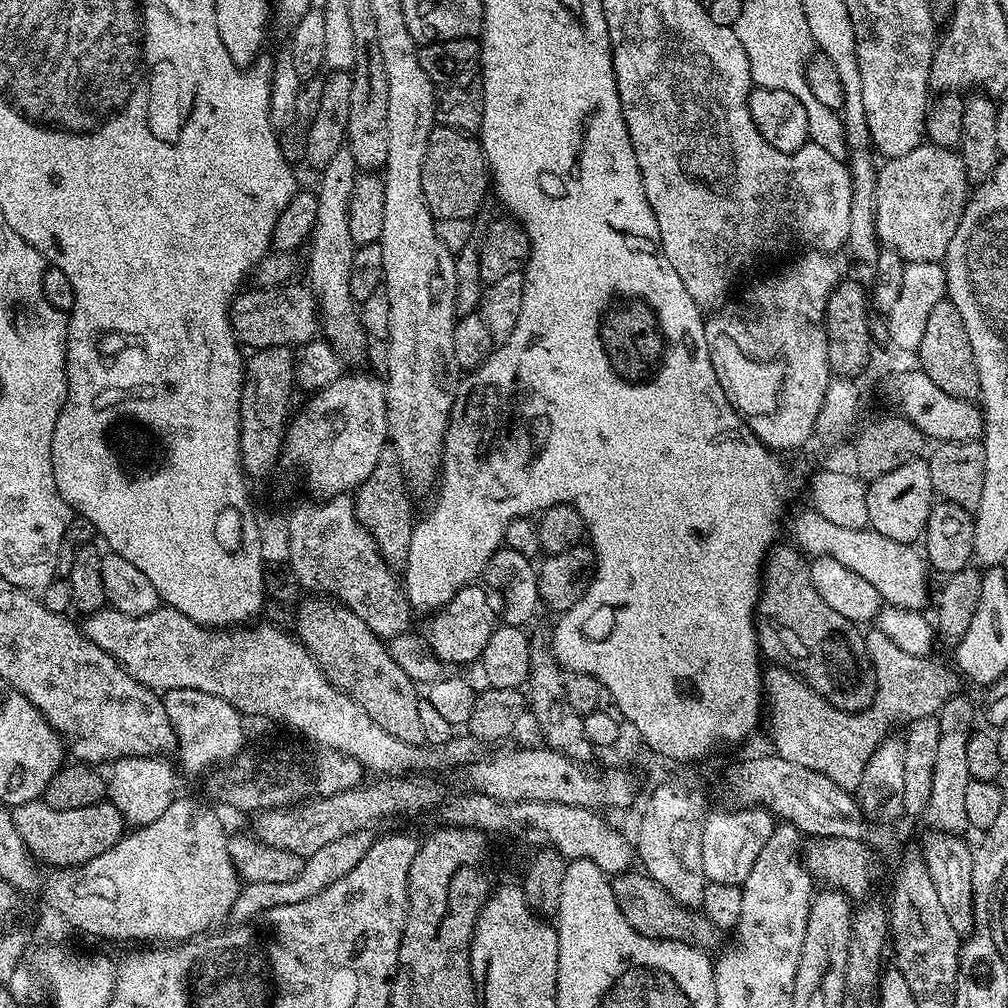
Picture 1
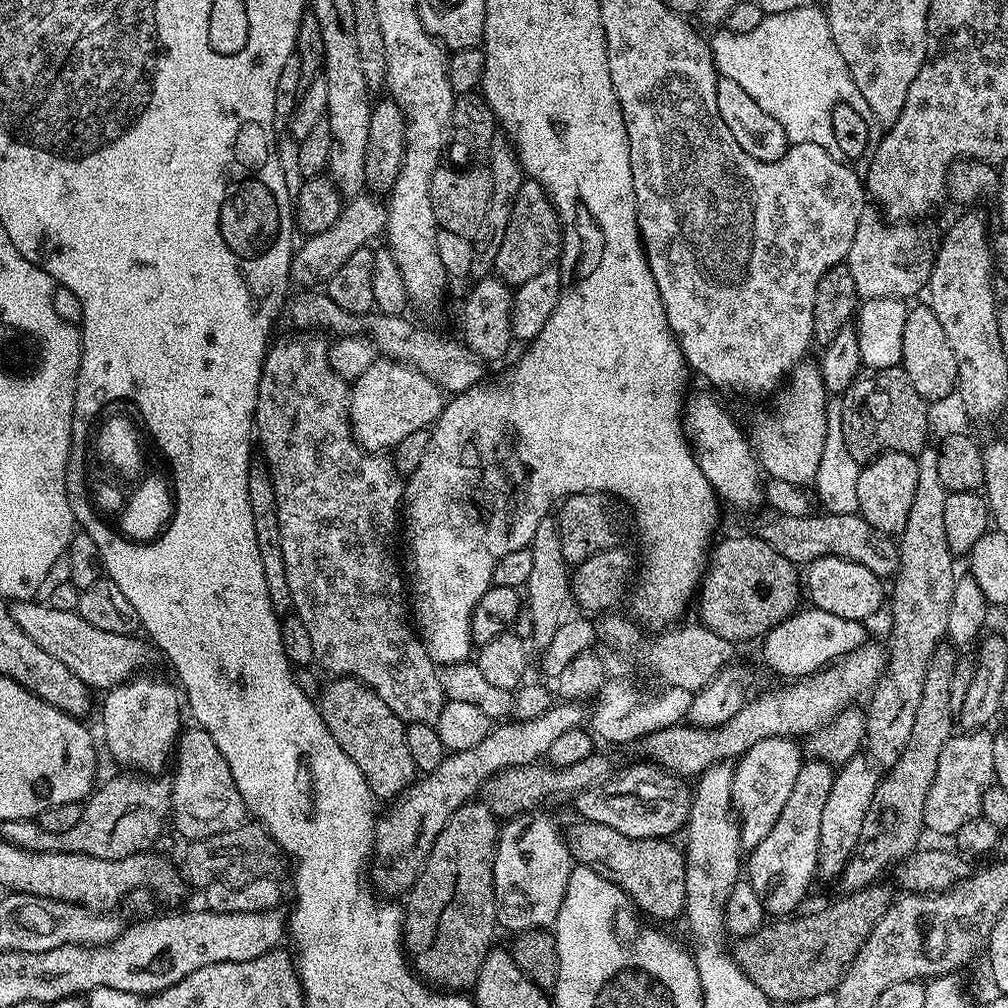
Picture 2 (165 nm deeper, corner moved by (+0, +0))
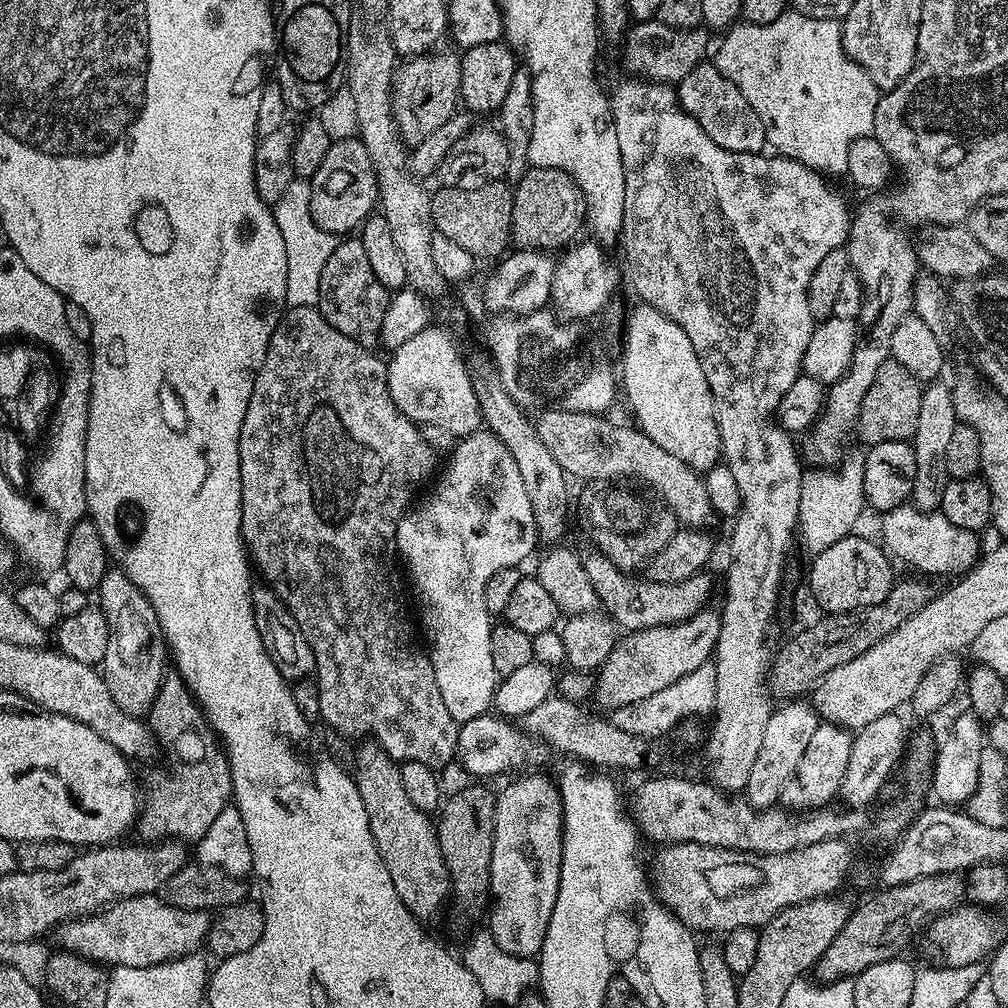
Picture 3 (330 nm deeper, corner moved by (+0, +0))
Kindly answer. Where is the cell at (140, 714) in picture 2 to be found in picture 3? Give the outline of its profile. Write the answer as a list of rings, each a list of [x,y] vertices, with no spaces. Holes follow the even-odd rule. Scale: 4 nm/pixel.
[[[110,570],[102,578],[98,589],[99,607],[103,608],[110,630],[110,642],[106,646],[102,675],[106,686],[110,686],[110,694],[114,694],[114,702],[122,706],[124,712],[132,716],[143,717],[151,709],[154,698],[160,692],[160,684],[164,681],[166,669],[166,645],[164,635],[160,632],[158,614],[154,614],[154,606],[150,604],[146,594],[128,577],[123,570]]]

